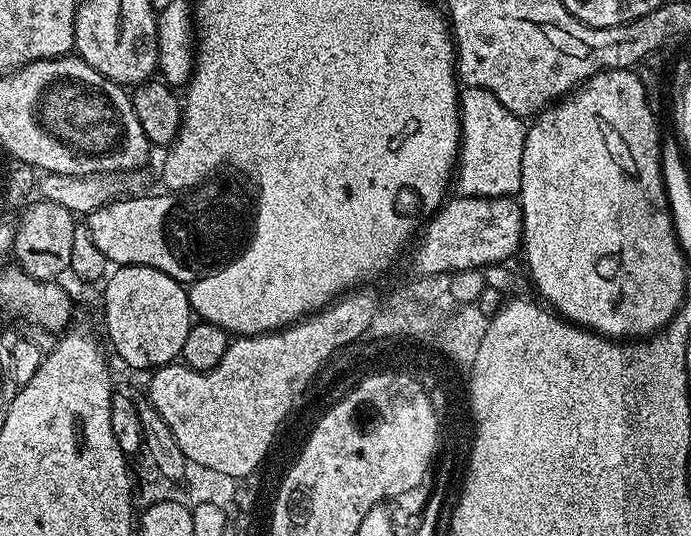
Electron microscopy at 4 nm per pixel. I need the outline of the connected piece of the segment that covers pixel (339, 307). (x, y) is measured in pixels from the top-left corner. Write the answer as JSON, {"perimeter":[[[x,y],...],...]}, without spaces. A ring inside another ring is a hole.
{"perimeter":[[[368,290],[349,291],[333,300],[327,308],[313,312],[311,316],[289,324],[286,328],[265,332],[263,336],[241,336],[233,339],[226,354],[222,354],[222,362],[218,362],[218,366],[214,366],[209,372],[193,372],[182,362],[165,364],[163,368],[155,369],[151,373],[152,381],[148,384],[146,399],[162,416],[188,462],[208,466],[221,474],[230,473],[237,480],[248,478],[258,468],[257,460],[262,459],[272,431],[288,409],[292,395],[316,371],[321,358],[335,347],[334,342],[337,339],[367,321],[377,293],[372,290],[364,291]]]}

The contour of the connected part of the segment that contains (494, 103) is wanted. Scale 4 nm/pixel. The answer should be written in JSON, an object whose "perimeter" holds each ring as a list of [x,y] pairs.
{"perimeter":[[[465,87],[460,93],[460,154],[454,184],[462,196],[515,197],[522,186],[522,150],[526,124],[494,94]]]}

